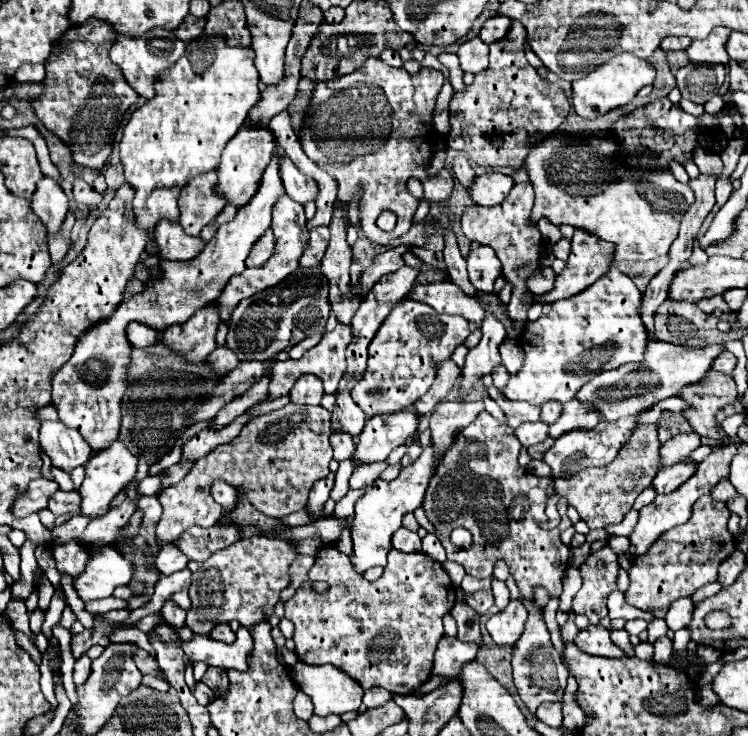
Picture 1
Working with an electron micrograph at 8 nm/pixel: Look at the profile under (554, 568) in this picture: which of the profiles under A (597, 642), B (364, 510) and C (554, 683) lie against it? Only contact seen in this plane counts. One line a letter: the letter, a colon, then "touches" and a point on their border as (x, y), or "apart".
A: apart
B: touches (427, 486)
C: touches (520, 590)

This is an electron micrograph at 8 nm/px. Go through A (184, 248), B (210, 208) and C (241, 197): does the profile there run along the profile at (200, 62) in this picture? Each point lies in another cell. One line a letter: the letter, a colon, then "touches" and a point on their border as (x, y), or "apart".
A: touches (160, 222)
B: touches (184, 187)
C: touches (225, 146)

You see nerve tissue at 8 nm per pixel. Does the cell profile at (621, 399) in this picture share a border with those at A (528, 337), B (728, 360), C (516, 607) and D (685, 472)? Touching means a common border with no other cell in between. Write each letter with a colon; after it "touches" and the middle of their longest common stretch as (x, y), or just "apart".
A: touches (612, 369)
B: touches (716, 358)
C: apart
D: apart

